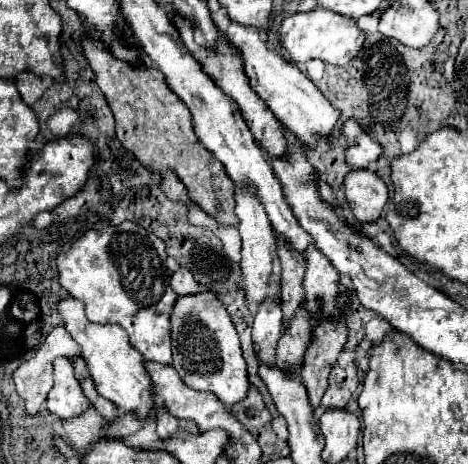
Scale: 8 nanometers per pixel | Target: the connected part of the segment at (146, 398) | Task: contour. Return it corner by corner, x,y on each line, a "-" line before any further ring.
71,295
57,301
57,313
59,313
67,333
81,347
81,357
85,359
85,363
89,367
91,379
95,381
99,395
113,401
119,409
137,413
137,417
143,419
149,413
149,409
153,407
151,379
143,367
141,353
137,353
129,345
129,337
125,335
125,331
119,325
101,325
101,323
89,321
85,317
81,303

